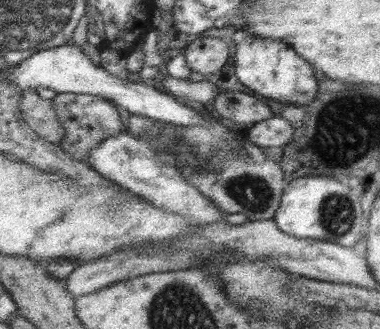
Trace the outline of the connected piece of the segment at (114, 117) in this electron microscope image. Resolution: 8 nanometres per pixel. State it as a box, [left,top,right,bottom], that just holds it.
[52,93,126,164]

